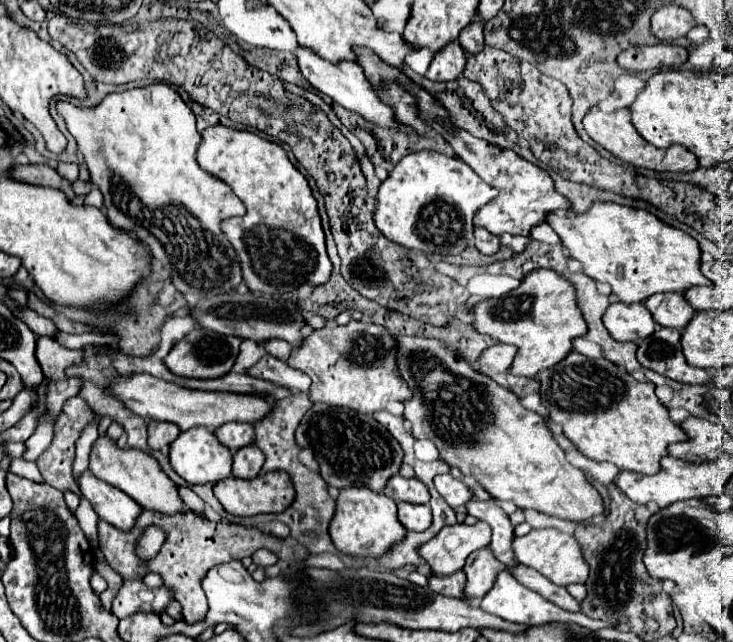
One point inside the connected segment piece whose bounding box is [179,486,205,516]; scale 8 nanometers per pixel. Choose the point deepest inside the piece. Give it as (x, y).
(192, 501)

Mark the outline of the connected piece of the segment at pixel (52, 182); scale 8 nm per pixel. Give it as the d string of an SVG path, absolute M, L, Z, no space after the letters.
M25 164L25 166L15 166L13 174L15 180L21 182L29 182L29 184L41 184L41 186L53 186L53 188L61 188L69 200L75 198L73 192L73 184L65 182L63 176L59 176L57 170L53 170L47 164Z

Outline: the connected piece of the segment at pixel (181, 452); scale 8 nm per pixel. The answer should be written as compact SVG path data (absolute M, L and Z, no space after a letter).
M203 426L185 430L179 434L179 438L175 438L175 442L171 442L169 464L189 486L219 482L219 480L225 480L231 476L231 452L229 452L229 448L221 446L217 442L217 438L213 436L213 432L203 428Z

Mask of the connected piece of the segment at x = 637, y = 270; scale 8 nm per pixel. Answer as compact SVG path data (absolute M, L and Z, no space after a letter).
M595 200L595 202L591 202L589 210L583 214L575 214L573 218L549 214L547 222L561 238L563 248L573 258L583 262L585 274L597 282L607 282L611 286L613 294L617 294L621 298L621 302L625 302L625 304L643 302L645 298L649 298L655 292L677 292L677 290L685 290L689 286L707 284L707 278L699 270L701 250L699 250L697 240L691 238L681 228L673 228L673 226L665 224L663 220L659 220L655 214L651 214L645 208L631 208L631 206L623 206L623 204L615 204L615 202Z

